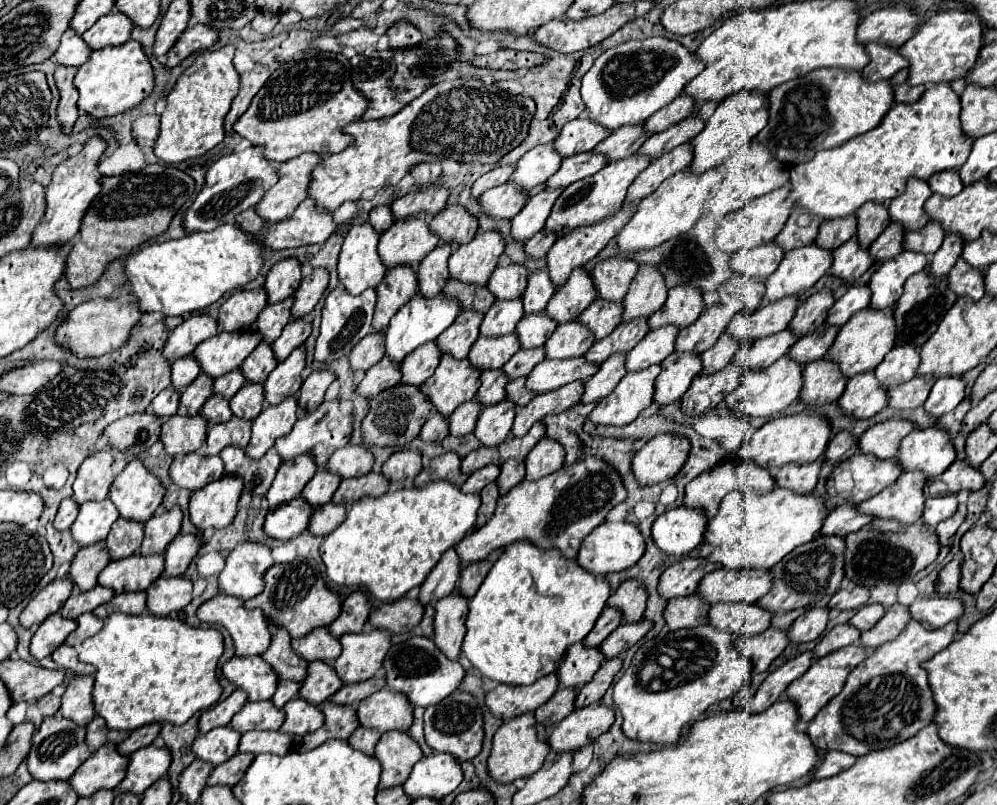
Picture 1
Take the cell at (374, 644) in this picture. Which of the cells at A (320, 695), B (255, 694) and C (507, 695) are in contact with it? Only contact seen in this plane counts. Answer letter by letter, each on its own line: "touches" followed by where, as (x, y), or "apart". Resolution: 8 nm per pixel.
A: touches (336, 674)
B: apart
C: apart

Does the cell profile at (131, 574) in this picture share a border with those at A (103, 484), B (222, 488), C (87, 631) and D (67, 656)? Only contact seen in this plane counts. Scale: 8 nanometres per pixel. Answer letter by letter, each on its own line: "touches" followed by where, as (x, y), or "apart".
A: apart
B: apart
C: apart
D: apart

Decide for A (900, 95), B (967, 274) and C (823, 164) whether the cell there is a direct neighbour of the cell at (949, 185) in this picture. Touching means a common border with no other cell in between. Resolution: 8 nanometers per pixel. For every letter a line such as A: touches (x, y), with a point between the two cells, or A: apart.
A: apart
B: apart
C: touches (941, 171)

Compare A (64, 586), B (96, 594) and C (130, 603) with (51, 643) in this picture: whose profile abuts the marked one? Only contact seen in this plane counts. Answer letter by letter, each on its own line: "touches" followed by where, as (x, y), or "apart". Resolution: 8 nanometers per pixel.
A: touches (48, 616)
B: touches (65, 618)
C: apart

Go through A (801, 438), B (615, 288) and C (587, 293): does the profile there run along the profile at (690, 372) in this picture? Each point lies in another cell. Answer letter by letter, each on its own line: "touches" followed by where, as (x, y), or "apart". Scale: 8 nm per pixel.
A: apart
B: apart
C: apart

